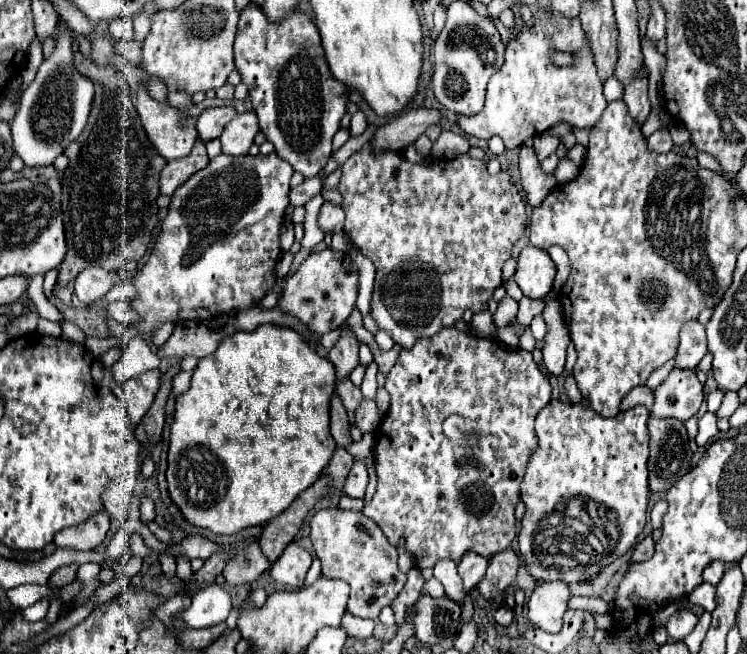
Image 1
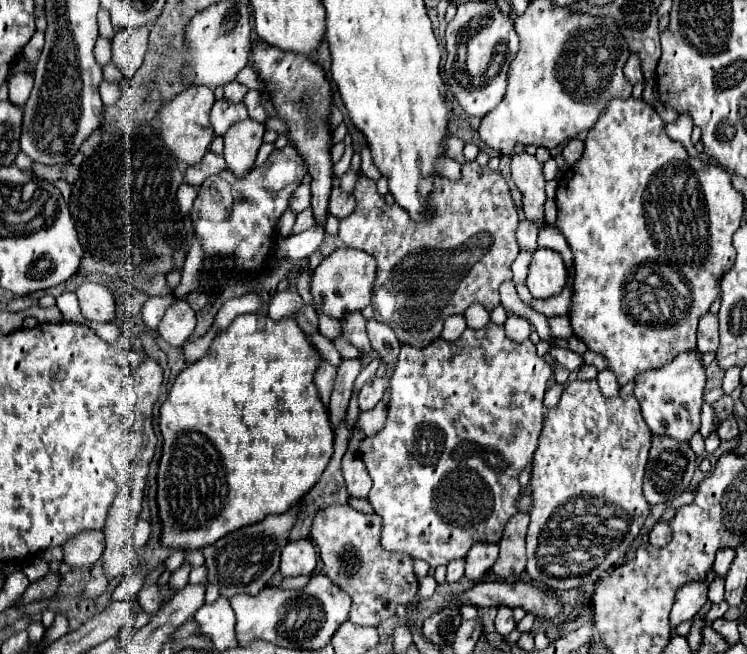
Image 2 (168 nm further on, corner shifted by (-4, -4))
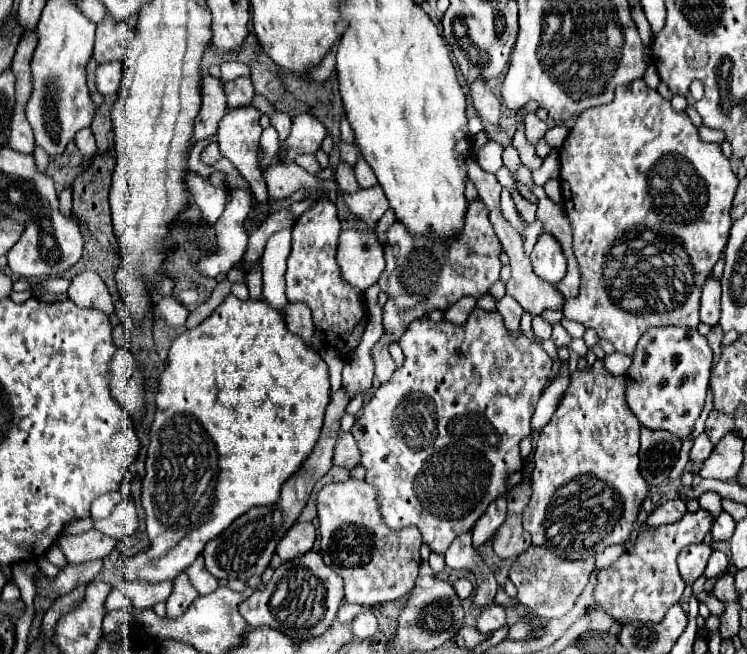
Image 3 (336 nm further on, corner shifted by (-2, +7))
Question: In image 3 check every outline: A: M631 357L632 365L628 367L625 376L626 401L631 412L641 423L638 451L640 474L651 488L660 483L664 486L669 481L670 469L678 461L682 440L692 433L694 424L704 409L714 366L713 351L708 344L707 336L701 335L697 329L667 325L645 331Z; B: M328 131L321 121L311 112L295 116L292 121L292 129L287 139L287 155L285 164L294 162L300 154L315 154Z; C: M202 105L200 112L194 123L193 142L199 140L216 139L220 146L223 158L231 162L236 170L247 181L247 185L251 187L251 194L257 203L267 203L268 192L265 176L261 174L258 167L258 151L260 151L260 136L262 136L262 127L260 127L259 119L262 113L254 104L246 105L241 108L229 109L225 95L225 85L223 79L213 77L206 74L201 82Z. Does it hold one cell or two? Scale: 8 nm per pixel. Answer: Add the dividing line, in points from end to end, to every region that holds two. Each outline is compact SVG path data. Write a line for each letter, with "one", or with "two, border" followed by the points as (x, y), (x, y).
A: two, border (641, 426), (666, 430), (681, 440)
B: one
C: two, border (229, 109), (218, 122), (216, 138)

